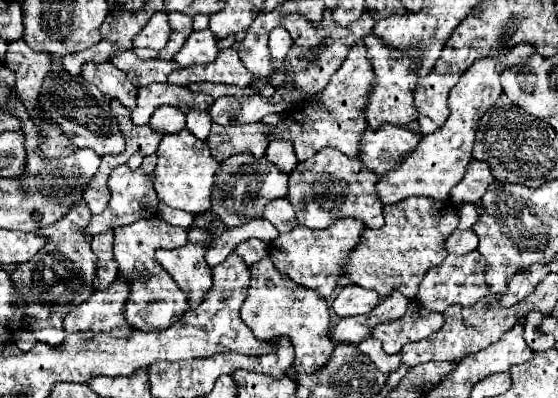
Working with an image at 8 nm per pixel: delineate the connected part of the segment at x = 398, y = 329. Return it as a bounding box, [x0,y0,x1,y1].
[371,301,444,353]

